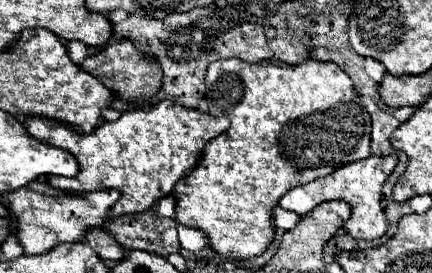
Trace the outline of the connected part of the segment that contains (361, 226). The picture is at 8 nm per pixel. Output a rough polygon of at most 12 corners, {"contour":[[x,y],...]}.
{"contour":[[395,154],[345,164],[289,190],[279,206],[303,216],[345,200],[347,234],[381,238],[389,228],[381,188]]}

